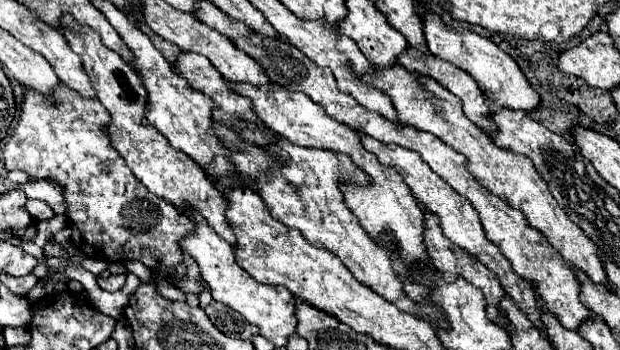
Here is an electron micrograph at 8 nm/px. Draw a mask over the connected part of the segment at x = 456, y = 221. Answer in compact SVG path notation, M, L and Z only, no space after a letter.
M356 132L356 134L358 134L358 138L360 138L360 142L362 142L362 146L364 146L368 152L376 154L378 160L382 160L382 164L388 164L388 166L394 166L394 168L396 168L396 172L404 178L404 182L410 186L414 198L416 198L420 204L424 204L430 212L434 212L436 216L440 216L440 226L442 226L444 236L446 236L452 244L456 244L456 246L464 248L466 252L470 252L472 256L476 256L490 272L494 272L496 278L500 280L504 292L510 292L510 296L512 296L512 300L516 302L516 306L518 306L522 312L526 312L526 316L534 322L534 326L538 326L538 328L544 332L542 322L540 322L538 302L536 302L536 296L534 296L532 286L530 286L526 280L522 280L522 276L518 276L518 274L512 270L512 264L506 260L506 256L502 256L500 248L498 248L494 242L490 242L490 240L486 238L486 232L484 232L484 228L482 228L482 222L480 222L476 210L472 208L472 204L470 204L464 196L460 196L458 192L454 192L454 188L452 188L450 184L446 184L438 174L434 174L434 172L428 168L428 164L422 162L422 158L420 158L416 152L410 152L410 150L398 148L398 146L390 146L390 144L382 144L380 140L374 140L372 136L366 136L364 132Z

